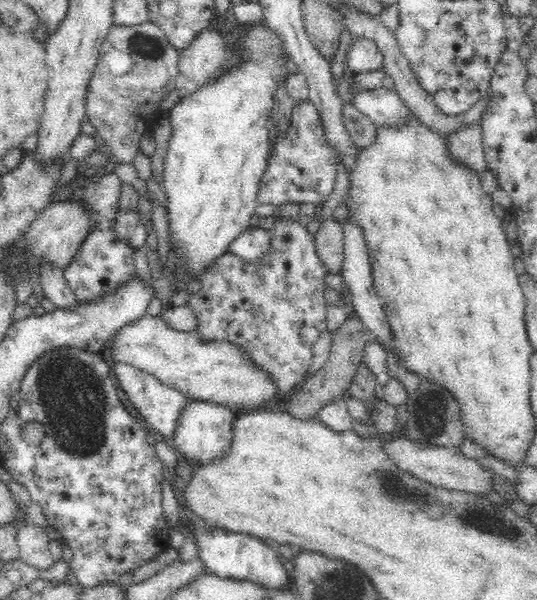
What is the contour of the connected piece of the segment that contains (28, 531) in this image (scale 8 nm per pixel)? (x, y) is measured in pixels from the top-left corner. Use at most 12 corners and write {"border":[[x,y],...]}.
{"border":[[30,523],[18,529],[19,558],[34,570],[56,561],[49,536]]}

